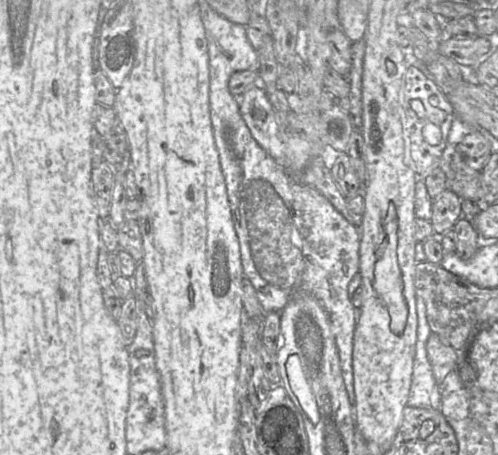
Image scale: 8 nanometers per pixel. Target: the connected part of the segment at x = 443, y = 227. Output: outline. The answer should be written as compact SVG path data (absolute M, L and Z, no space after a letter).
M447 189L442 192L432 205L431 224L438 236L443 236L453 229L462 215L462 199L453 191Z

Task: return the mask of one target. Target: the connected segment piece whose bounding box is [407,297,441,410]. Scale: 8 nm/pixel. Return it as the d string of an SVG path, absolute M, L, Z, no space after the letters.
M417 297L416 310L418 318L417 341L407 406L441 410L440 385L434 377L432 364L427 353L427 343L432 332L427 319L426 303L422 298Z

